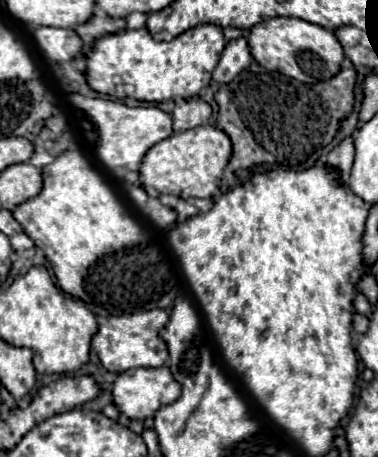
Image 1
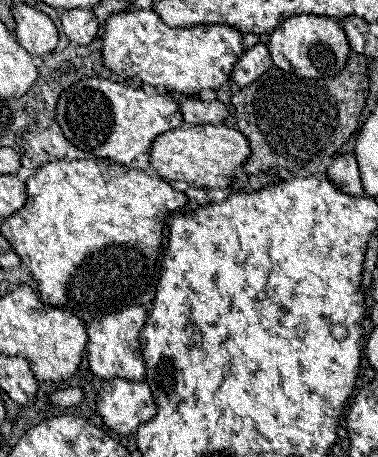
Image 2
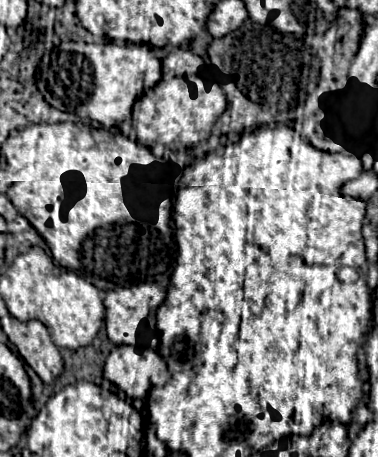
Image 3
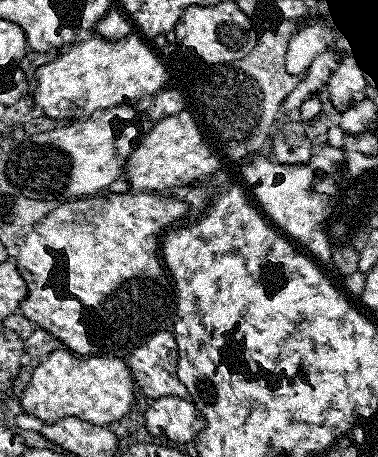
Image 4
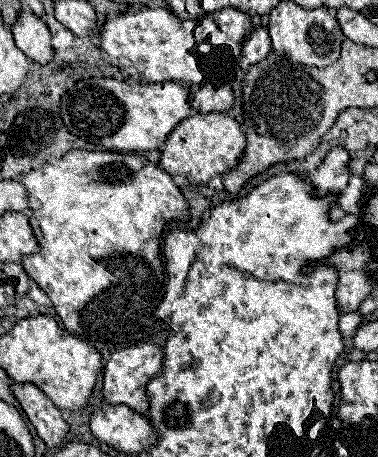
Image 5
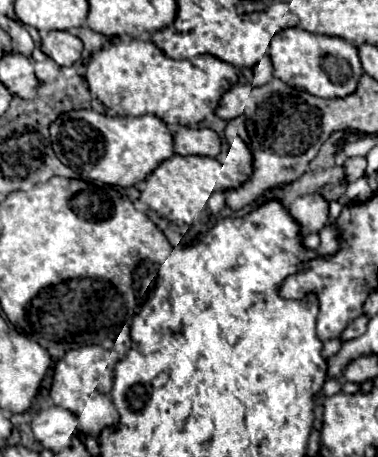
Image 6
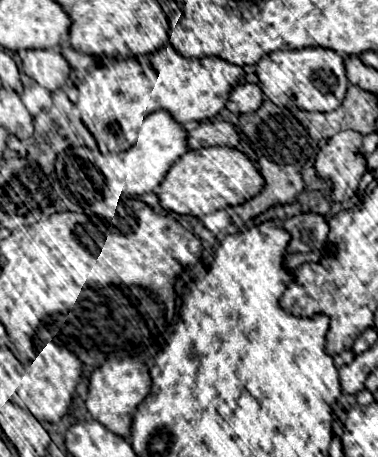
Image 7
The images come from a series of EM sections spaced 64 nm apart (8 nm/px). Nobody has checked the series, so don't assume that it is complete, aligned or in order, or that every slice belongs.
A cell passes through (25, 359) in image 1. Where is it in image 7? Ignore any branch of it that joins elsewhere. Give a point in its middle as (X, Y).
(31, 439)

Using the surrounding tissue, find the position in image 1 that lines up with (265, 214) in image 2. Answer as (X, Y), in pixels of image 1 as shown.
(255, 219)

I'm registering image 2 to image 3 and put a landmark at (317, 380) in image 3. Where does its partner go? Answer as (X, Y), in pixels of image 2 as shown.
(292, 425)

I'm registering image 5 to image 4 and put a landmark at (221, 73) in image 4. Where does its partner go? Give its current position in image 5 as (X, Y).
(296, 72)

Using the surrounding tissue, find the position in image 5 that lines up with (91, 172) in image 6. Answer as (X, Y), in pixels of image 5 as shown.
(116, 139)

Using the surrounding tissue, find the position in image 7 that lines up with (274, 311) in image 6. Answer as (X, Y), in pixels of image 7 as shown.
(284, 324)

